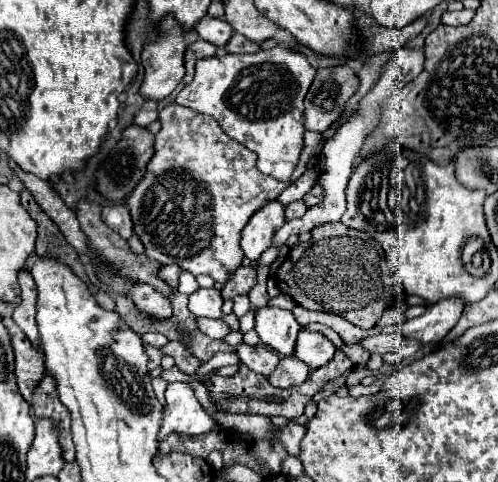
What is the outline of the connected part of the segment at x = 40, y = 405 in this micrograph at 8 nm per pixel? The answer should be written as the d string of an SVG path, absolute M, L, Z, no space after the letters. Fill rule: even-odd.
M44 375L40 385L34 389L32 407L34 407L36 417L52 417L52 419L58 421L60 443L62 443L62 451L64 451L62 455L64 455L66 461L72 461L76 447L74 447L74 441L72 441L72 431L70 431L70 411L62 405L52 375Z

